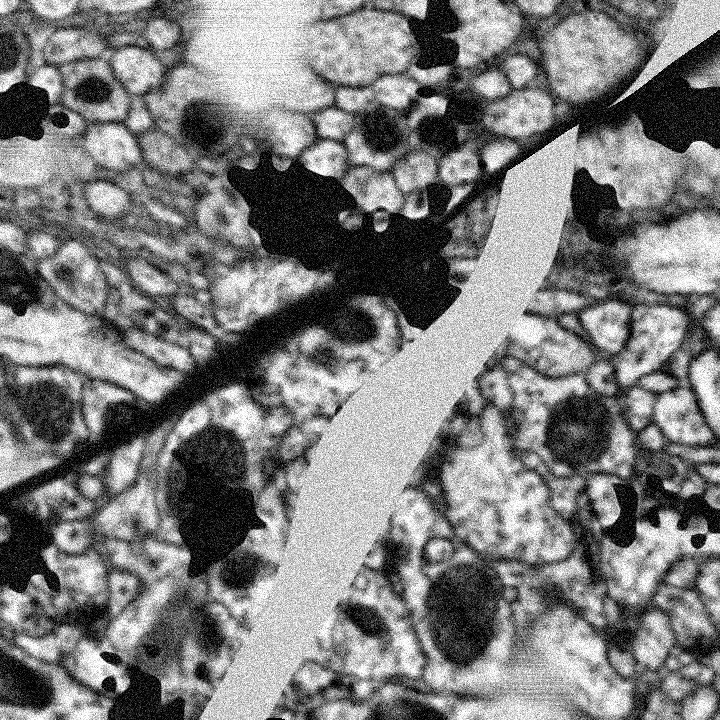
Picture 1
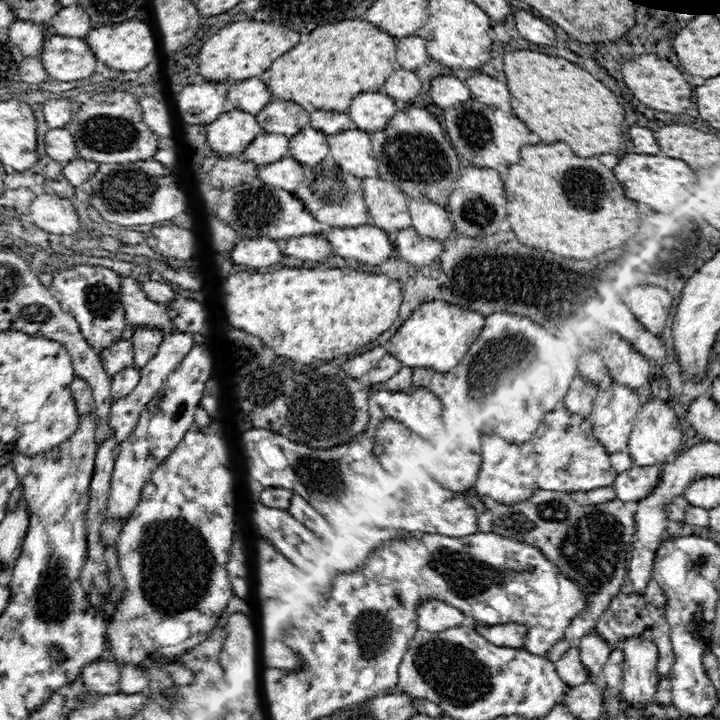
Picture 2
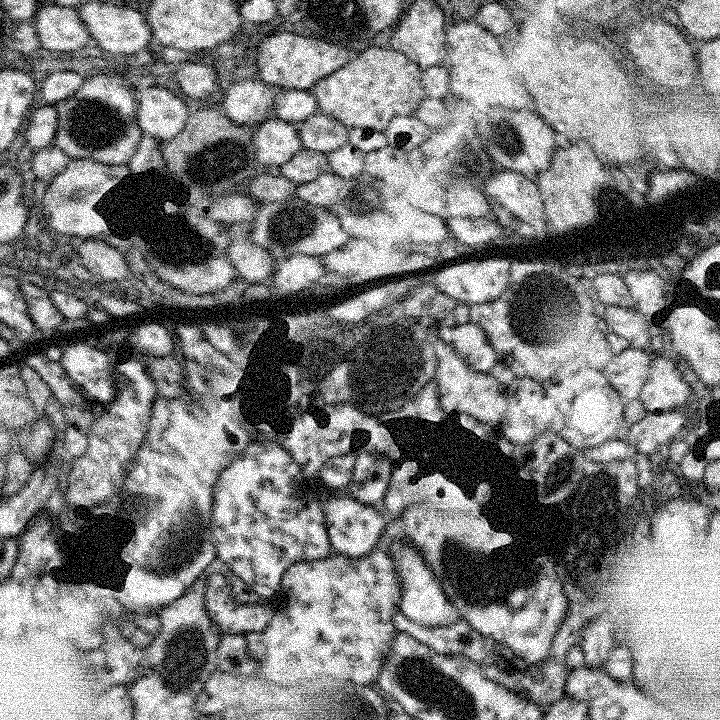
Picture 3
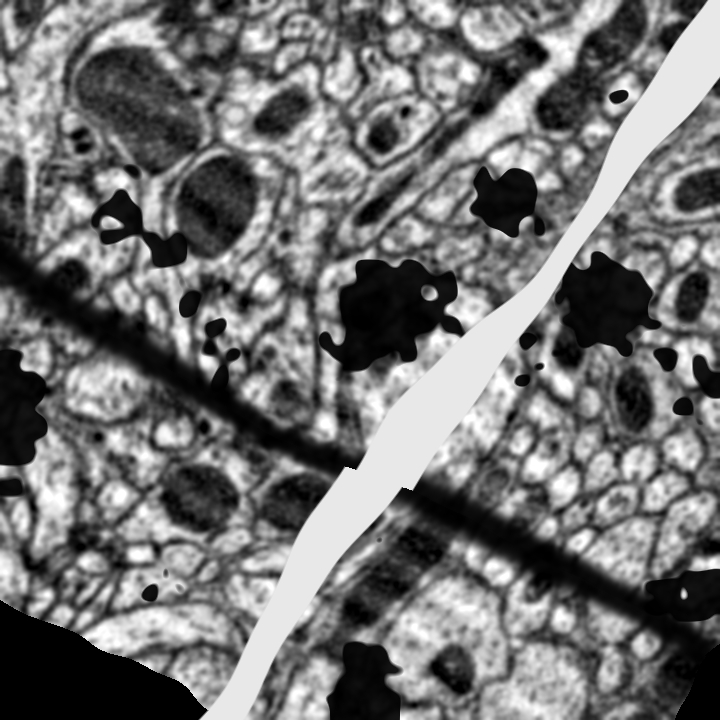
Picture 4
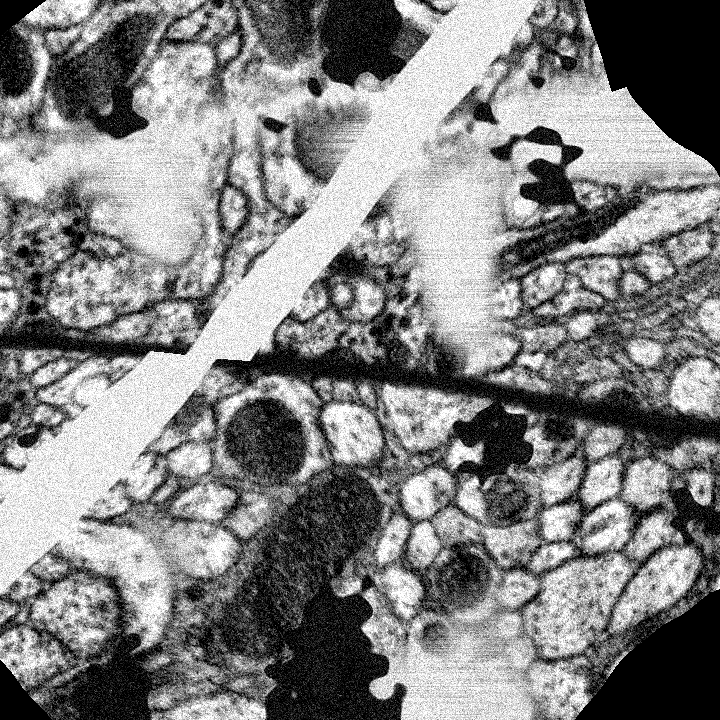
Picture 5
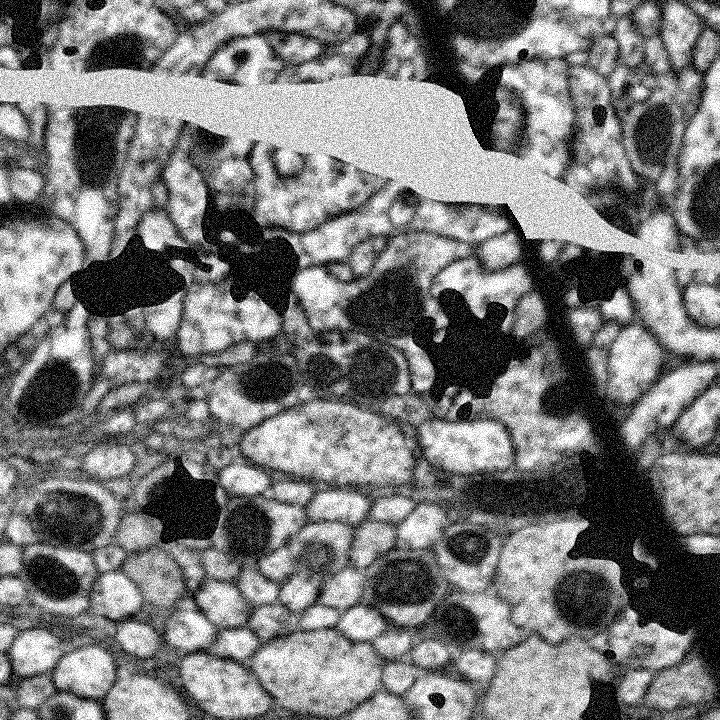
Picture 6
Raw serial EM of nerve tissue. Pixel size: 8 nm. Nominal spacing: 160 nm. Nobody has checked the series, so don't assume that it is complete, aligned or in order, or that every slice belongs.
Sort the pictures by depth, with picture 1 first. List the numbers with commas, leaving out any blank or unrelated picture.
1, 4, 5, 3, 2, 6

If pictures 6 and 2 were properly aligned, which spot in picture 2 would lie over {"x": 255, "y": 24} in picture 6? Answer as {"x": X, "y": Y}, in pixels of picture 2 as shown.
{"x": 197, "y": 655}

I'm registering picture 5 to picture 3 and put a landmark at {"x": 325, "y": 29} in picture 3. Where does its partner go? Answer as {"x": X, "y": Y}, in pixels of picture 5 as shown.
{"x": 650, "y": 623}

